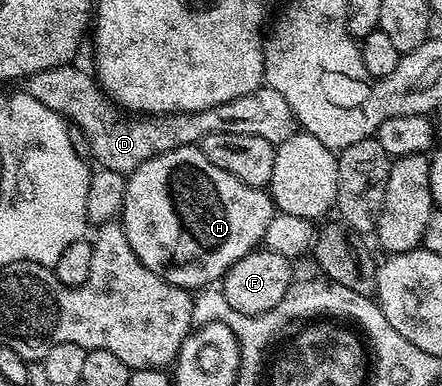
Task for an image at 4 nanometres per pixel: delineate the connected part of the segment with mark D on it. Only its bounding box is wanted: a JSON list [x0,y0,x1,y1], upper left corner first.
[27,64,299,176]

